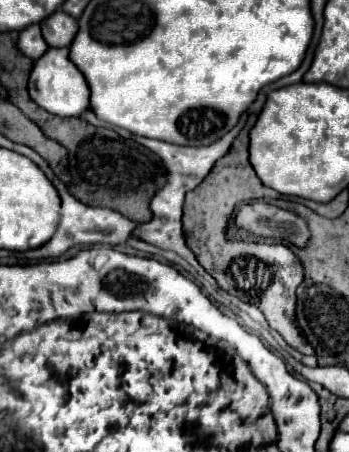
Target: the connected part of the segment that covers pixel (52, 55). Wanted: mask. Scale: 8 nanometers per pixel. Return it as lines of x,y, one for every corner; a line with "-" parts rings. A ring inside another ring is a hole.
47,48
47,52
33,62
29,74
29,94
41,108
57,116
79,116
89,108
89,86
77,66
69,62
67,48

